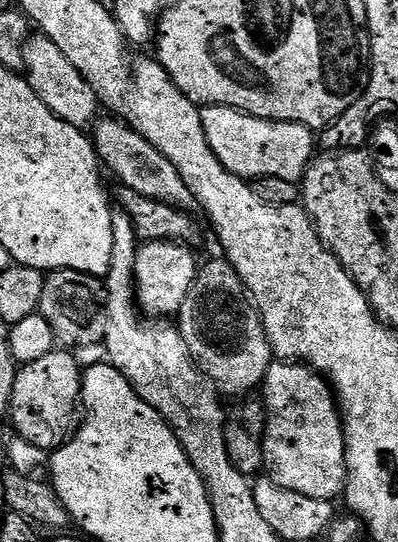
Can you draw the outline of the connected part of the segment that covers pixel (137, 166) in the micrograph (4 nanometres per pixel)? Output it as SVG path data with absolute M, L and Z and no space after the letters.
M116 117L105 118L109 119L102 118L92 128L91 138L98 160L108 170L109 167L113 170L114 177L122 179L126 183L124 186L137 195L158 199L160 203L169 203L172 207L192 208L195 203L193 193L183 181L183 177L179 175L179 169L175 169L175 165L171 165L171 161L167 161L167 157L163 157L163 153L159 153L155 145L151 145L128 123L123 123Z

